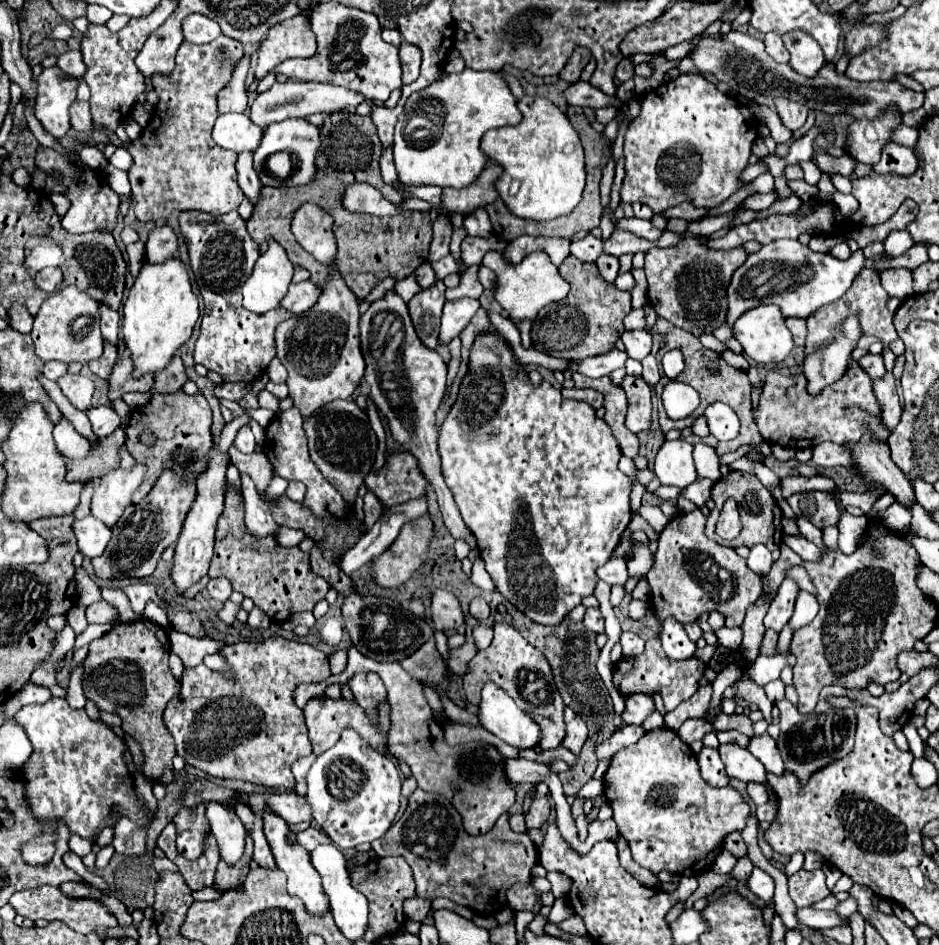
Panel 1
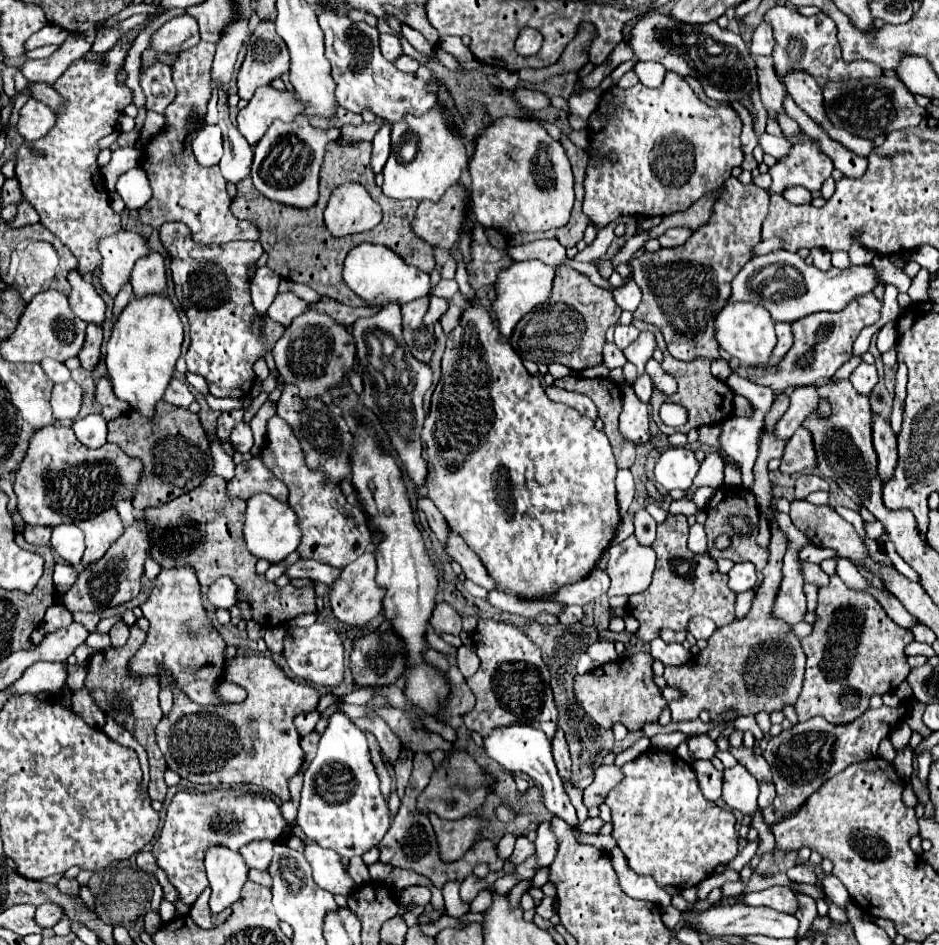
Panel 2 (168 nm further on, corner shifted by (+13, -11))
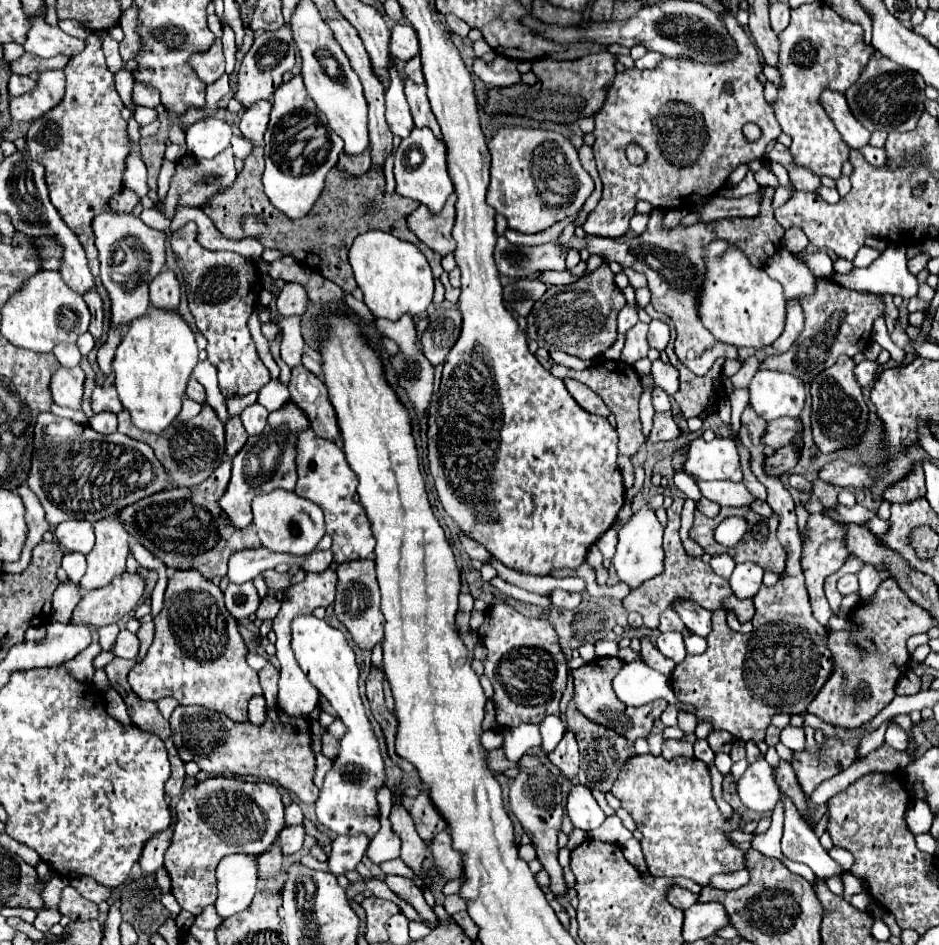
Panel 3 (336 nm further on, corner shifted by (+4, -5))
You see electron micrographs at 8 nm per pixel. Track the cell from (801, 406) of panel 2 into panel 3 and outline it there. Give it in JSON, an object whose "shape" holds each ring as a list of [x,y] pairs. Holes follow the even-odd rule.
{"shape":[[[778,418],[768,422],[768,428],[762,436],[762,444],[772,446],[776,450],[788,446],[790,438],[796,434],[796,426],[800,426],[800,422],[796,422],[794,418]]]}

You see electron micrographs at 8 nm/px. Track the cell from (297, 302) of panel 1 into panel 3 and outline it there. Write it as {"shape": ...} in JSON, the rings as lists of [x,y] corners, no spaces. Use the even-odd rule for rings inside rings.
{"shape":[[[286,284],[276,298],[276,308],[284,316],[304,314],[306,304],[308,304],[308,294],[300,284]]]}

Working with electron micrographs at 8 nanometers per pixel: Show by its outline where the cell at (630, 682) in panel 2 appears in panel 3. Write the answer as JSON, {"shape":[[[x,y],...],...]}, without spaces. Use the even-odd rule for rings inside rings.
{"shape":[[[594,658],[592,662],[586,662],[578,670],[574,670],[574,684],[576,684],[574,706],[588,720],[592,720],[600,726],[606,726],[606,728],[614,730],[616,734],[634,742],[638,738],[648,738],[654,720],[660,718],[660,714],[666,710],[668,702],[650,702],[648,706],[640,706],[640,708],[624,706],[612,690],[612,678],[616,676],[616,670],[620,670],[622,664],[624,662],[620,658]]]}

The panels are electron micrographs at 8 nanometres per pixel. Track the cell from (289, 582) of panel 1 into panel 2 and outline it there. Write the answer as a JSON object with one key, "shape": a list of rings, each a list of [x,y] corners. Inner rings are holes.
{"shape":[[[207,476],[193,492],[167,502],[163,508],[149,508],[143,512],[145,522],[153,526],[151,558],[161,568],[175,568],[181,566],[181,552],[187,552],[185,560],[195,568],[199,584],[205,588],[217,578],[229,576],[237,586],[237,600],[251,606],[253,620],[263,628],[277,628],[299,614],[315,612],[313,588],[295,588],[291,584],[279,588],[275,582],[269,582],[255,572],[257,558],[251,556],[243,540],[243,508],[245,502],[241,498],[229,498],[227,482],[223,478]]]}

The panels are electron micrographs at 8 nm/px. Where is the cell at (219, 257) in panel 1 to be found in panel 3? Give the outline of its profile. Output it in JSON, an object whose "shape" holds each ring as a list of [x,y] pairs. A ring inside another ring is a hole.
{"shape":[[[188,222],[172,234],[172,250],[176,254],[182,278],[188,290],[188,308],[196,328],[208,340],[208,360],[218,368],[218,386],[224,396],[246,396],[258,392],[270,382],[270,372],[258,356],[246,320],[254,310],[262,278],[252,260],[236,252],[212,252],[196,240],[196,224]]]}

